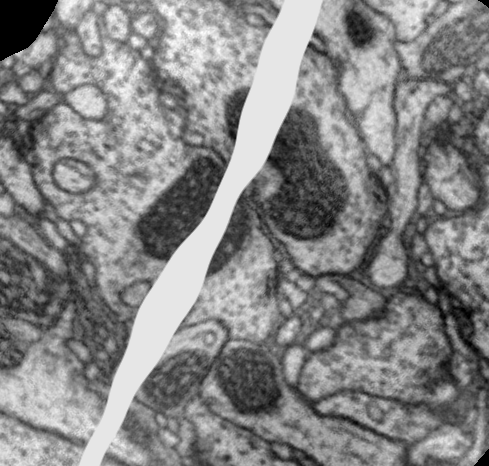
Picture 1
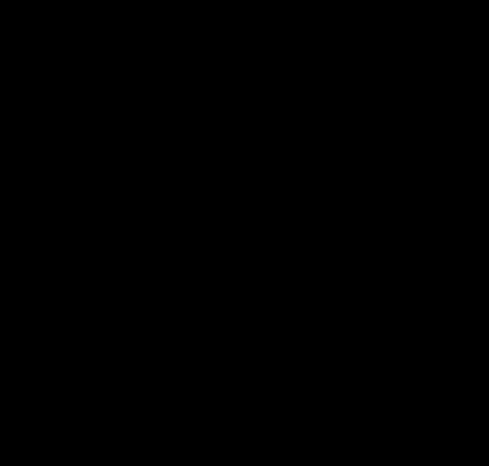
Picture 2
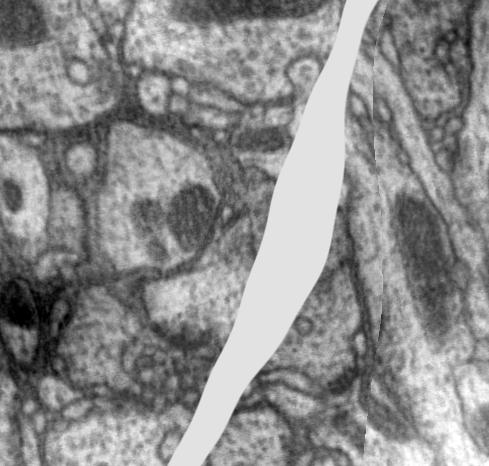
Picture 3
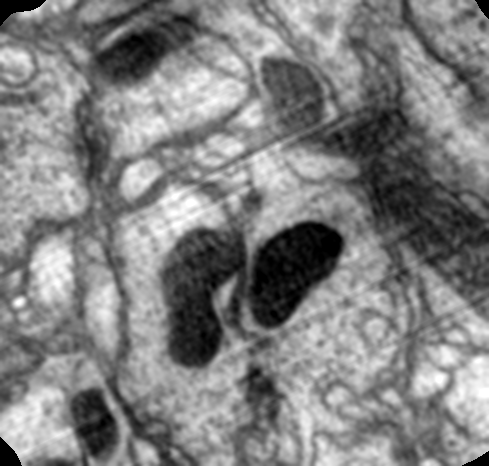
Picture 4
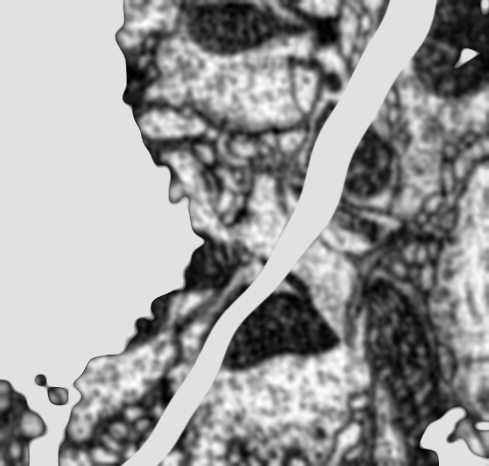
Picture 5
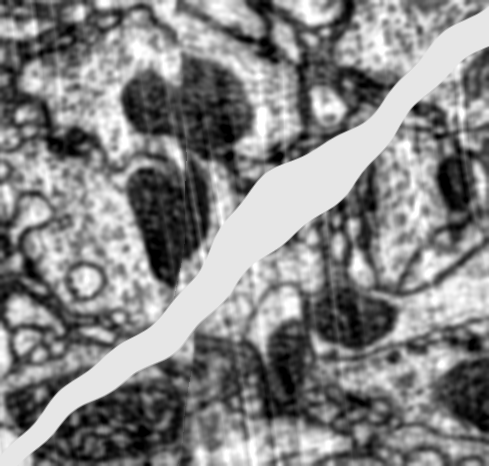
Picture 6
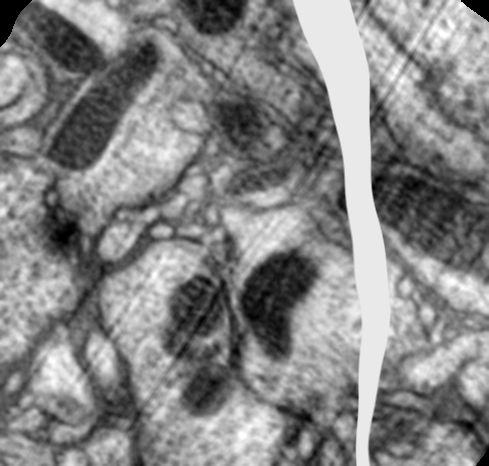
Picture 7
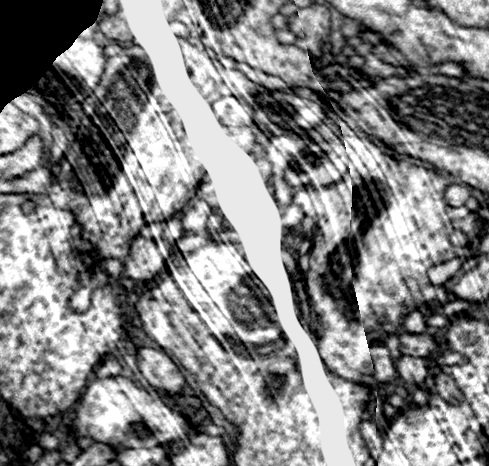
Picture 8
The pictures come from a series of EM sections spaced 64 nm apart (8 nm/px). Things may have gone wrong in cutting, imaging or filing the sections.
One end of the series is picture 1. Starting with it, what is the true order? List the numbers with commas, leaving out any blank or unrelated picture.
1, 6, 4, 5, 7, 8, 3

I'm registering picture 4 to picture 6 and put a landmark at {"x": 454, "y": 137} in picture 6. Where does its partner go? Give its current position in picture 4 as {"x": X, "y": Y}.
{"x": 93, "y": 80}

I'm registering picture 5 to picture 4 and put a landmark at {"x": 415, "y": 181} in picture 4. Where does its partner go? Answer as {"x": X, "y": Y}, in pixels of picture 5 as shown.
{"x": 411, "y": 307}

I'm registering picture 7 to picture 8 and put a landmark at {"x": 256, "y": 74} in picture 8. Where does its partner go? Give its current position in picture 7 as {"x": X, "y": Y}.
{"x": 232, "y": 84}

